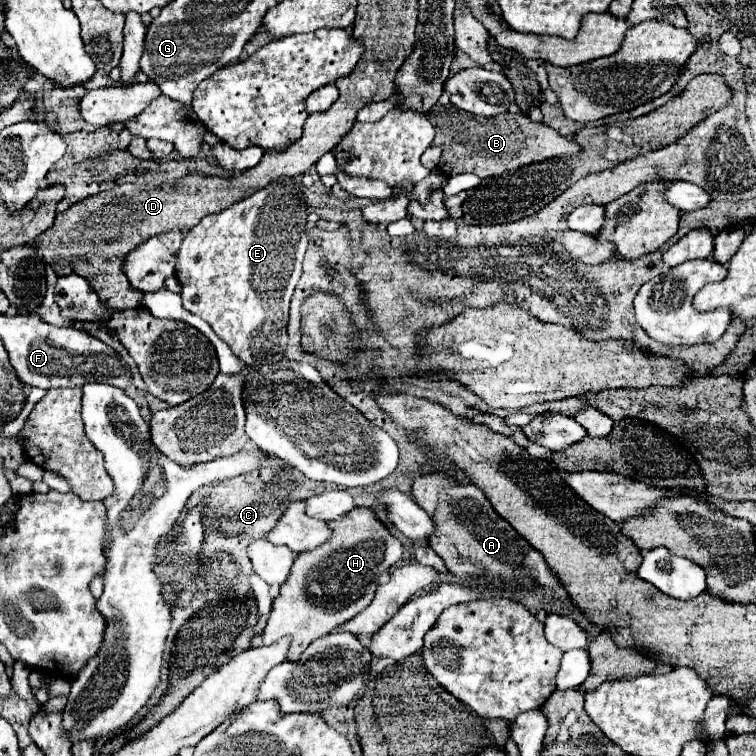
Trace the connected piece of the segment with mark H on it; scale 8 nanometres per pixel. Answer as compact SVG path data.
M358 507L340 521L328 521L334 535L312 551L296 557L288 581L274 599L270 619L264 629L264 645L290 637L286 661L296 661L318 637L332 633L338 625L356 617L374 599L380 575L402 557L402 543L376 517L372 507Z

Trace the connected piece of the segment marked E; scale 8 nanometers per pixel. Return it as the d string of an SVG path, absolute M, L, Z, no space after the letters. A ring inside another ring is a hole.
M294 179L272 181L268 187L230 205L228 209L206 215L188 231L178 251L176 279L182 285L180 295L184 309L208 321L214 333L232 347L232 353L252 367L260 367L260 363L280 363L288 343L286 327L290 297L300 279L302 257L308 243L306 225L302 225L302 211L288 211L288 207L306 207L302 191L296 187Z

